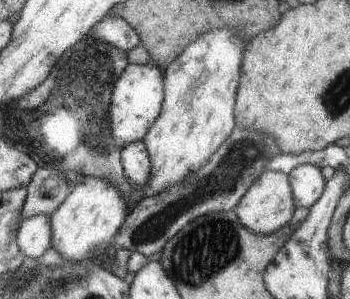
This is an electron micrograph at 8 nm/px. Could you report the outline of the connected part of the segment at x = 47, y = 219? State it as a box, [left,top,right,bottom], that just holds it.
[18,214,51,258]

